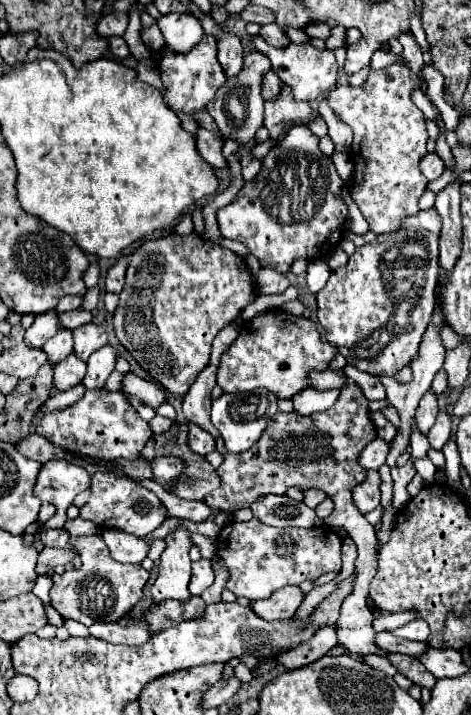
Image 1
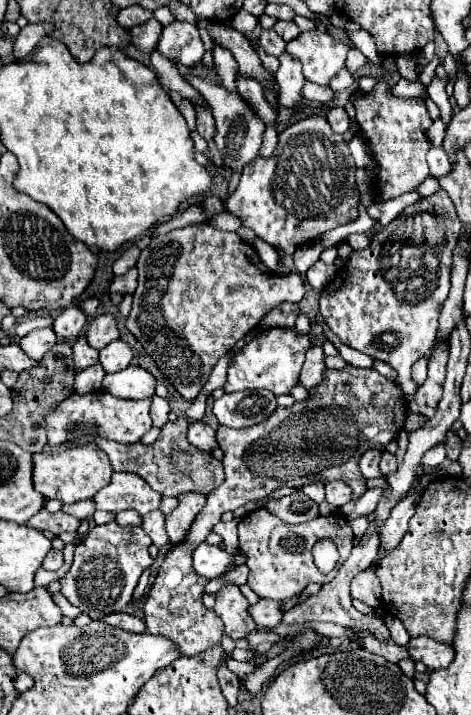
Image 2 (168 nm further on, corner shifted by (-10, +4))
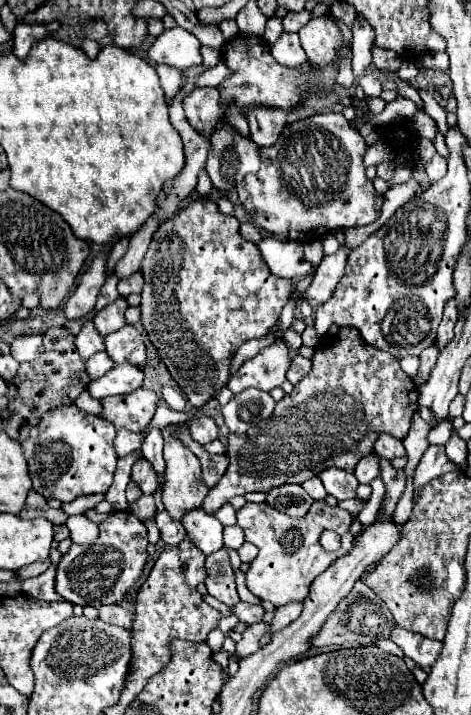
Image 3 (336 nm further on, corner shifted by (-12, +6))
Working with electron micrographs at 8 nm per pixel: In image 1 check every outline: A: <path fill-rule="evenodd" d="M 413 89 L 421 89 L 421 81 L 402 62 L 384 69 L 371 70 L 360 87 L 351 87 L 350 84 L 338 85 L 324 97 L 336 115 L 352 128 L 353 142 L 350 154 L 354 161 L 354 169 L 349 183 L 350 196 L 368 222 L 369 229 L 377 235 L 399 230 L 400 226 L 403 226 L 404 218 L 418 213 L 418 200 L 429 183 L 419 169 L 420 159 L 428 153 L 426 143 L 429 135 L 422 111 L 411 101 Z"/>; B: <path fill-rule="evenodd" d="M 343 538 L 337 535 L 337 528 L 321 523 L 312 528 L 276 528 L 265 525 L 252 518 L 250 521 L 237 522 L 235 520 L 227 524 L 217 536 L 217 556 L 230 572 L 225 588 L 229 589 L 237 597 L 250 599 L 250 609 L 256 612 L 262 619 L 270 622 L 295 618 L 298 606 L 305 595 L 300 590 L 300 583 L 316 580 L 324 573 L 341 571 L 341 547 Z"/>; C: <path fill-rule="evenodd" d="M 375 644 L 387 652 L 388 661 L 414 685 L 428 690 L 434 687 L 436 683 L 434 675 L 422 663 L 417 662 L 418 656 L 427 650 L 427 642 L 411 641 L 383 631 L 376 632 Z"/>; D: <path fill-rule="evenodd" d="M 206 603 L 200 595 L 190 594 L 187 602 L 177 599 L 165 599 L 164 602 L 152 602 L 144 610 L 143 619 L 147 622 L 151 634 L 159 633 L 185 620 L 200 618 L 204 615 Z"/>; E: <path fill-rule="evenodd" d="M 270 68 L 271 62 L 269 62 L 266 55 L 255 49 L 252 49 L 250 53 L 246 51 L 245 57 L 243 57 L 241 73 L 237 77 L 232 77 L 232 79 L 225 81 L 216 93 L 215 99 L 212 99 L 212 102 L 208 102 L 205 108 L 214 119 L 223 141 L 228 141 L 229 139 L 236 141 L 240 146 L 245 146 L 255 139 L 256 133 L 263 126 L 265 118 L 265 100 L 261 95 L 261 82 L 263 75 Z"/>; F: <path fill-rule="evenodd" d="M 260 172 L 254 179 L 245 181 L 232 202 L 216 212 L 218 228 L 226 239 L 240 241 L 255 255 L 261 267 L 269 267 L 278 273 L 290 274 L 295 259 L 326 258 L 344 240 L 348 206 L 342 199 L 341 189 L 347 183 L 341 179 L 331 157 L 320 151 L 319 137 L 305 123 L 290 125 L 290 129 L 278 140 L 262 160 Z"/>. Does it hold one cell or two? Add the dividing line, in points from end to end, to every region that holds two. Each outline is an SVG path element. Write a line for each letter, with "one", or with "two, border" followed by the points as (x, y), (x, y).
A: one
B: two, border (299, 586), (286, 585), (275, 590), (266, 598), (256, 599), (251, 602)
C: two, border (387, 653), (400, 652), (416, 658)
D: one
E: one
F: one

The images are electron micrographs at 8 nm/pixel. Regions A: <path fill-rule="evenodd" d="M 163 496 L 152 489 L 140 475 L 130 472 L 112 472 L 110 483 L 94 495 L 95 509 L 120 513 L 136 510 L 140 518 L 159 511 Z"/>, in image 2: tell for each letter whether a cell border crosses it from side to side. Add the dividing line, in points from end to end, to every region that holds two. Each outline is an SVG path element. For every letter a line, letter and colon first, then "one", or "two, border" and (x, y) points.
A: one

